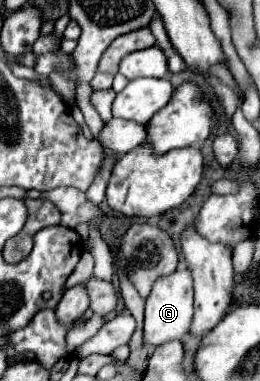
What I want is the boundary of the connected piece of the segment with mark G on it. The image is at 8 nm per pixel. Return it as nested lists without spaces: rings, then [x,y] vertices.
[[[177,269],[169,277],[159,277],[153,285],[151,295],[145,301],[145,325],[143,325],[143,343],[151,347],[159,347],[167,341],[181,339],[191,325],[193,317],[193,281],[189,269]]]

